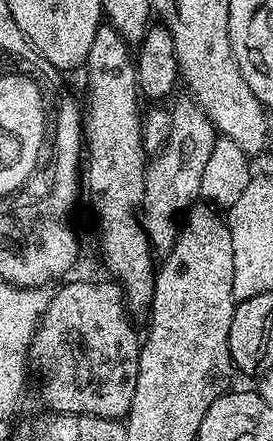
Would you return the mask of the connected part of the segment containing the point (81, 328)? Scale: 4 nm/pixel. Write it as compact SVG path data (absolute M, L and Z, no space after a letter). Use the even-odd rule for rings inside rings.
M112 279L105 281L73 281L70 285L62 287L58 293L54 292L49 301L47 311L41 317L41 322L37 324L37 330L33 336L33 342L29 348L28 364L35 372L41 376L41 397L50 405L53 413L86 413L92 417L112 417L121 419L128 414L131 407L131 399L135 399L135 383L139 375L139 355L141 354L142 338L139 336L139 329L132 325L131 314L125 307L125 293L121 286Z

